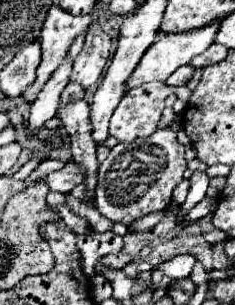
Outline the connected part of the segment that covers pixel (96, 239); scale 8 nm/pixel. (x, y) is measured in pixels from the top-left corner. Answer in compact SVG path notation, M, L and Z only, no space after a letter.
M90 233L78 235L78 249L82 251L82 267L88 277L94 277L94 265L106 253L119 252L124 246L124 241L112 233Z

